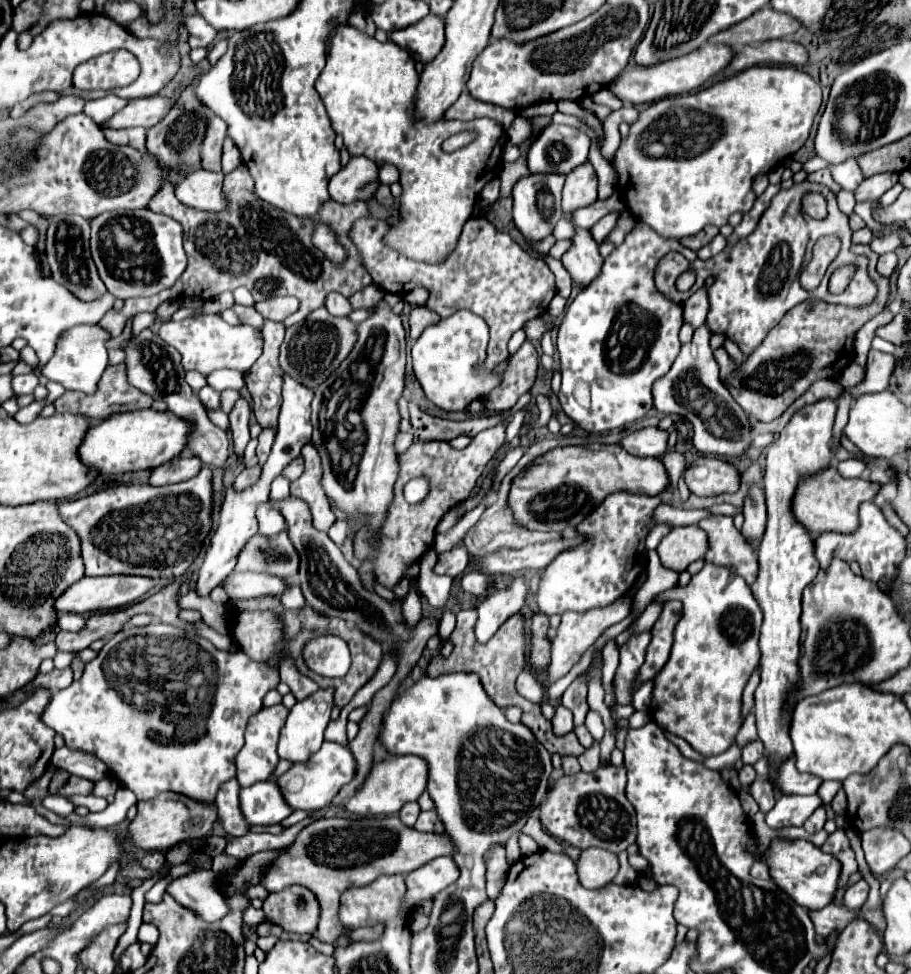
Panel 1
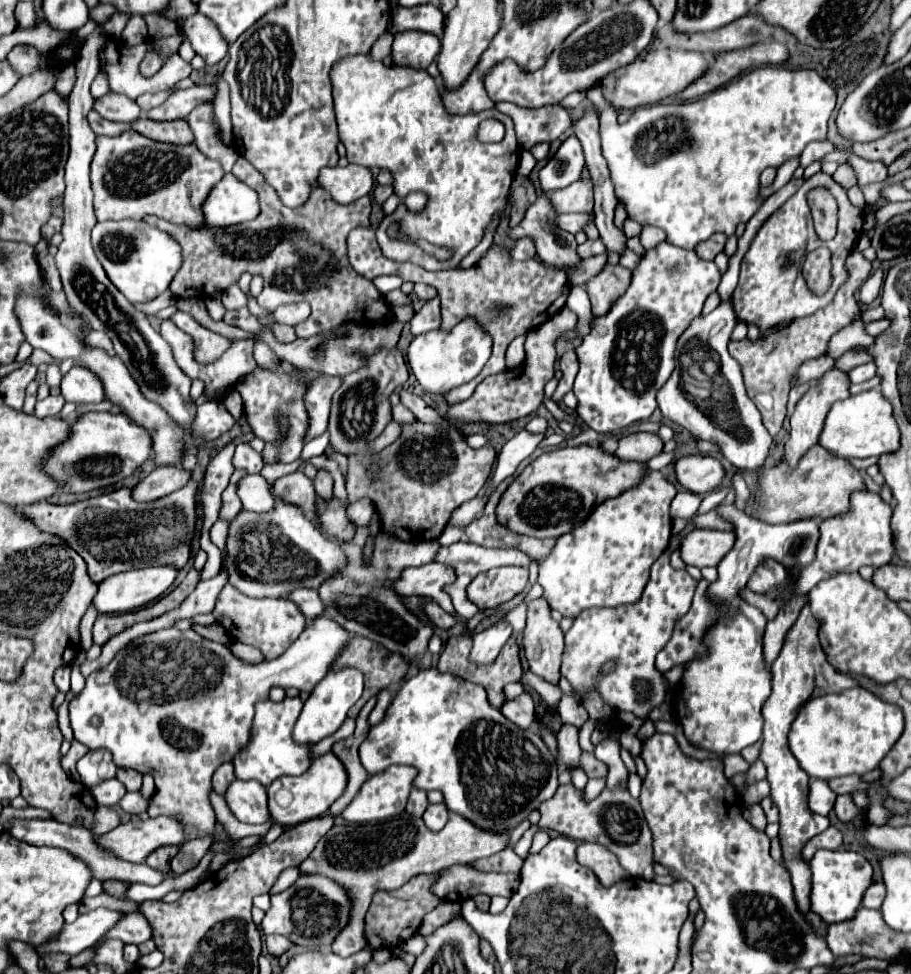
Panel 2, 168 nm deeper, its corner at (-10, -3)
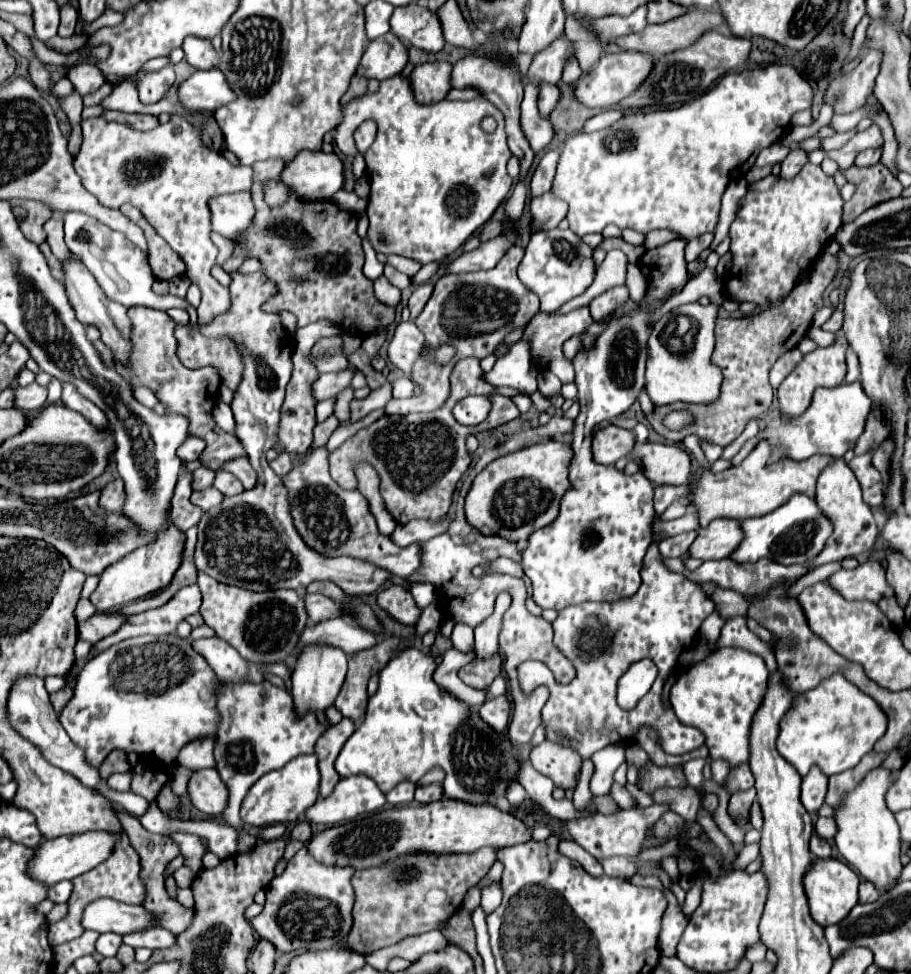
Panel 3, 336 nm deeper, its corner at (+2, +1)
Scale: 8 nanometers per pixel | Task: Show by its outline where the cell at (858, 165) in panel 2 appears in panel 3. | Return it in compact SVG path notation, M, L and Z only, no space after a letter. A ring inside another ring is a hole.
M866 149L866 151L862 151L862 153L856 157L856 165L858 165L858 167L874 165L874 163L880 161L880 155L882 155L882 149Z

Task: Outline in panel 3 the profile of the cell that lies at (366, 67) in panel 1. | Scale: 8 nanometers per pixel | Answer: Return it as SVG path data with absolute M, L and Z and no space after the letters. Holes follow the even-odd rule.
M396 75L392 79L380 81L378 93L370 93L344 107L344 119L336 129L336 145L344 155L354 157L358 153L352 135L356 127L366 119L372 119L378 125L376 141L364 153L370 179L366 215L370 219L368 239L372 247L378 253L402 255L422 265L432 261L444 261L492 217L500 201L504 201L512 189L512 179L506 173L506 163L512 153L506 143L502 111L484 97L476 97L470 101L445 99L433 105L420 105L412 99L408 77ZM484 117L494 117L498 123L498 131L494 131L492 135L484 133L480 127L480 121Z

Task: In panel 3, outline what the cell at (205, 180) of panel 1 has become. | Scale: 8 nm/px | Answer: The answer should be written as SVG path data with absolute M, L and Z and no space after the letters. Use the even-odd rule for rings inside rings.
M230 193L212 199L212 227L216 233L228 239L240 239L242 233L252 225L256 207L250 193Z

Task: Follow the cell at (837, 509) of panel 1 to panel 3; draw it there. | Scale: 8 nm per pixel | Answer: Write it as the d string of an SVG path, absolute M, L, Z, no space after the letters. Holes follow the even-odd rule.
M758 443L754 451L740 465L730 467L722 473L704 471L700 479L694 483L694 489L688 495L688 501L698 515L700 527L706 527L716 517L732 517L740 521L748 517L760 517L760 515L766 515L768 511L774 511L782 503L786 503L786 499L792 497L794 491L814 495L816 475L820 475L820 471L828 463L830 463L828 455L812 455L802 461L780 459L776 463L770 463L768 443Z

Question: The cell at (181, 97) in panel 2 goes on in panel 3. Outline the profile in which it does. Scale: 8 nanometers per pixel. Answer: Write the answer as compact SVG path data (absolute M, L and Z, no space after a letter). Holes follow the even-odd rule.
M220 69L196 71L186 79L178 89L178 101L186 109L210 109L216 111L222 105L228 105L236 99L236 93L230 89L224 73Z

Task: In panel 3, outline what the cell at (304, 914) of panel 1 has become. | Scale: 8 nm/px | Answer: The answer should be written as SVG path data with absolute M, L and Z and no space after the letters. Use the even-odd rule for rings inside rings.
M302 847L288 861L286 871L268 883L266 905L262 913L250 921L254 931L282 953L296 949L322 951L336 947L340 941L346 941L352 929L354 891L350 877L354 871L356 869L350 865L324 865L316 861L306 847Z

